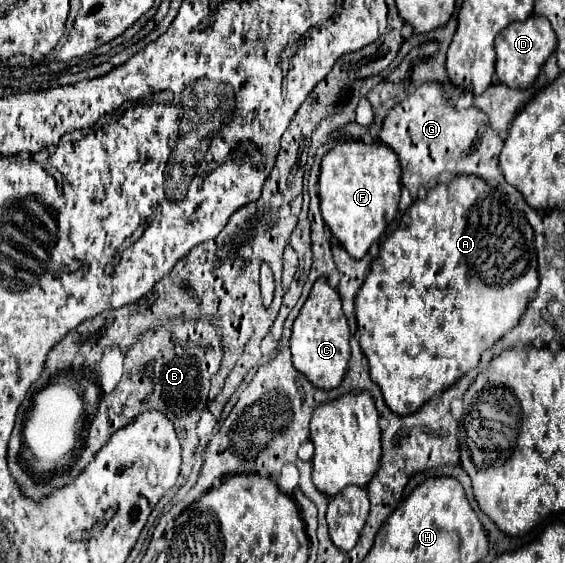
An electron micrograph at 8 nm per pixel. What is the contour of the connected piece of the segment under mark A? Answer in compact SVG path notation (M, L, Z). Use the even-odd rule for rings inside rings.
M455 176L449 186L437 184L425 198L415 200L401 216L397 230L383 242L355 298L359 344L387 406L395 414L407 416L473 370L481 354L517 326L537 286L533 228L505 192L477 176Z

